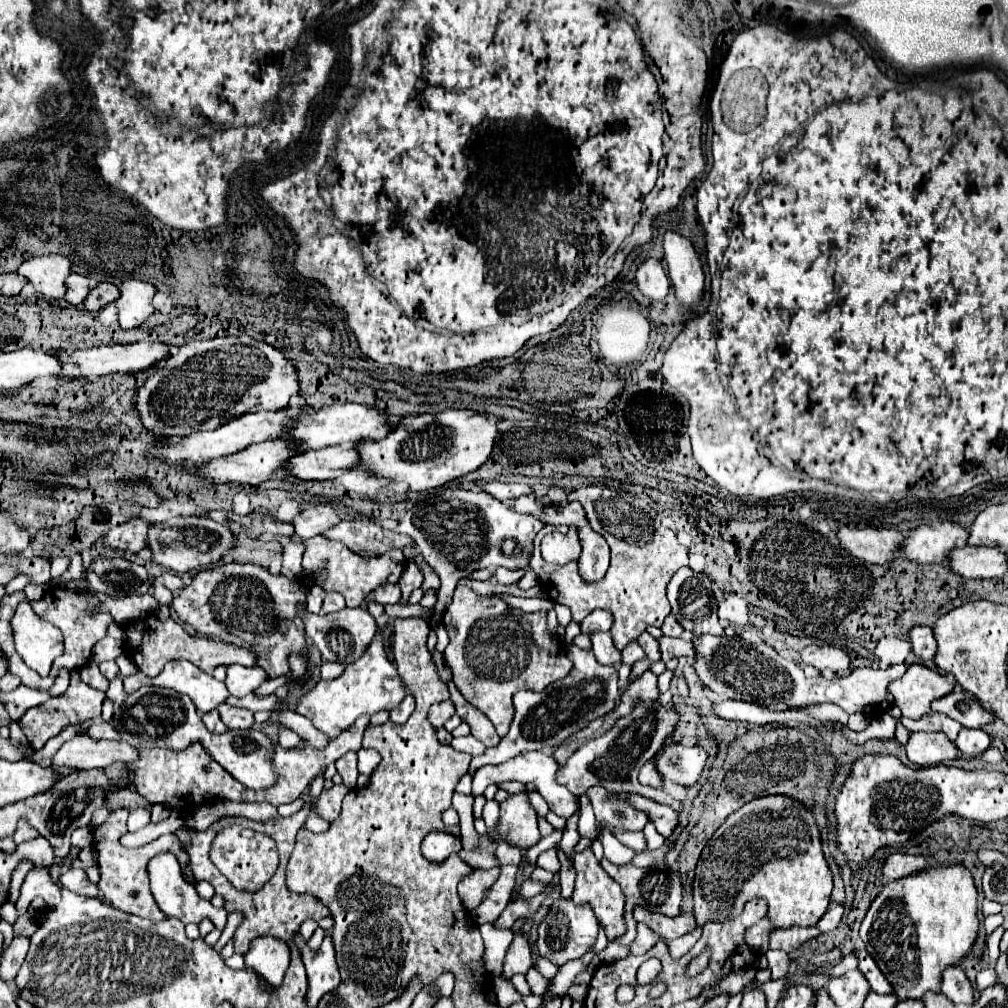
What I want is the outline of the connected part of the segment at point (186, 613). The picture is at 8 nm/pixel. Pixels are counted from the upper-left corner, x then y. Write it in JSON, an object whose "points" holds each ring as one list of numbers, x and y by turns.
{"points":[[224,564,198,572,192,584,174,596,172,608,180,620,190,624,198,634,254,650,258,666,268,674,268,680,272,680,290,672,290,654,300,654,308,662,306,636,294,624,298,608,304,604,306,594,300,584,288,580,284,574,274,576,254,564]]}

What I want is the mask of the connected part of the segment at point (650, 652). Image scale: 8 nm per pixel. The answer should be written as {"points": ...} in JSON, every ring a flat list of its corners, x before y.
{"points":[[642,632,638,636,638,642,644,648,644,652,646,652,646,656,648,656,650,662,658,662,660,660,660,646,658,646,656,638,652,638,648,632]]}

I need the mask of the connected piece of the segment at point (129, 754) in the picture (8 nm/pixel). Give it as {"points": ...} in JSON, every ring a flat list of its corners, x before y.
{"points":[[86,734,68,740,54,756,56,766,76,766,80,770,104,768,112,762,130,762,138,758,138,752,126,742,92,740]]}

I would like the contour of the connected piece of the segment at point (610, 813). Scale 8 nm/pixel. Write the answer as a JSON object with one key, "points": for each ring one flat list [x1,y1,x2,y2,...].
{"points":[[596,785,586,792,596,814,596,826,610,832,642,831,648,818,642,811,633,808,626,799,614,796,601,785]]}

